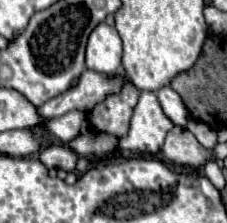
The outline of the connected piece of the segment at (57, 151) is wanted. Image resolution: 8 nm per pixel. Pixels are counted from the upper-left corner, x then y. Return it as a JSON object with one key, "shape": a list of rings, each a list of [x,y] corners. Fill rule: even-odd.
{"shape":[[[48,146],[38,154],[38,160],[48,168],[48,170],[66,170],[72,172],[76,166],[76,154],[68,146]]]}

